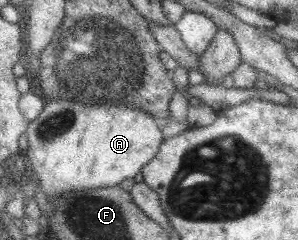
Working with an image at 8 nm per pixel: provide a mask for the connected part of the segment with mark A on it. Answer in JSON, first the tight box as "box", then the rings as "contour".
{"box":[20,98,164,207],"contour":[[[65,98],[51,100],[45,106],[43,113],[35,121],[30,122],[26,133],[29,138],[27,163],[25,168],[20,170],[20,175],[29,182],[37,182],[52,207],[55,207],[55,200],[59,194],[71,193],[73,190],[117,186],[123,179],[131,179],[150,159],[153,159],[160,143],[164,140],[155,118],[138,107],[107,102],[84,104]]]}

